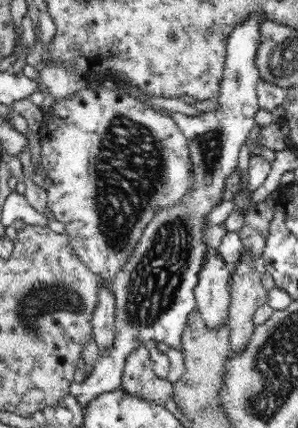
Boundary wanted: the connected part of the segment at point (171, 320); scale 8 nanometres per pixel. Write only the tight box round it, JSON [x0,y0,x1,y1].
[70,17,264,412]

